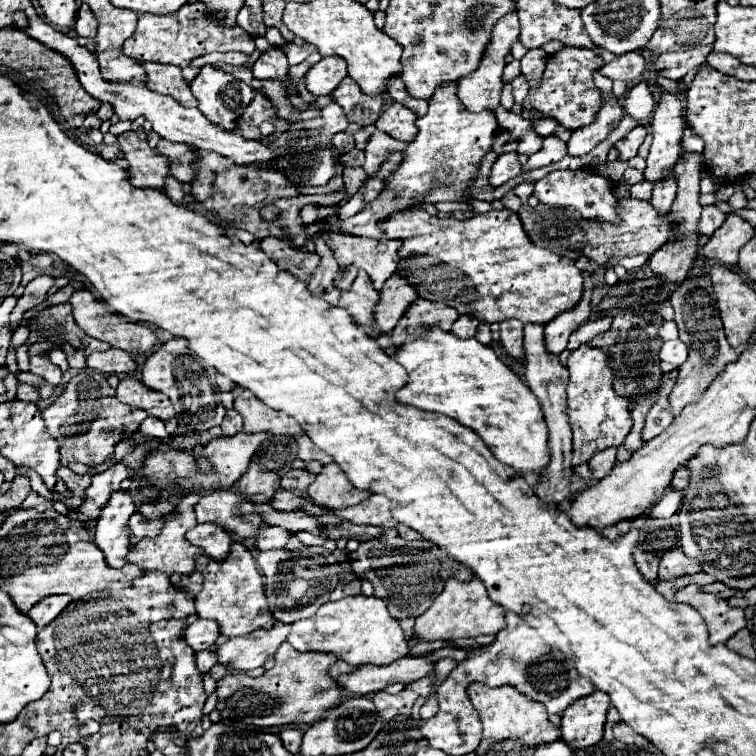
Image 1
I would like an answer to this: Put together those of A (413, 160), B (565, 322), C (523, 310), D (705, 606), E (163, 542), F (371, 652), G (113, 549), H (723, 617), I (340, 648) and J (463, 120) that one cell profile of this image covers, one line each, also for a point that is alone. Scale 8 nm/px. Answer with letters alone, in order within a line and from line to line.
A J
B
C
D H
E
F I
G

